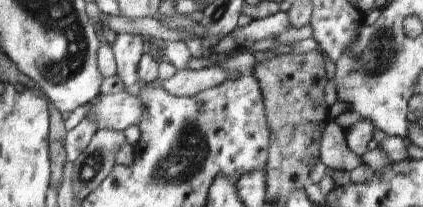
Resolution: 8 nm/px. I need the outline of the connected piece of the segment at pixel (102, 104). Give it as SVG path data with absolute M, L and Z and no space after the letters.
M126 91L100 93L86 117L90 117L98 129L124 130L143 121L143 100Z

